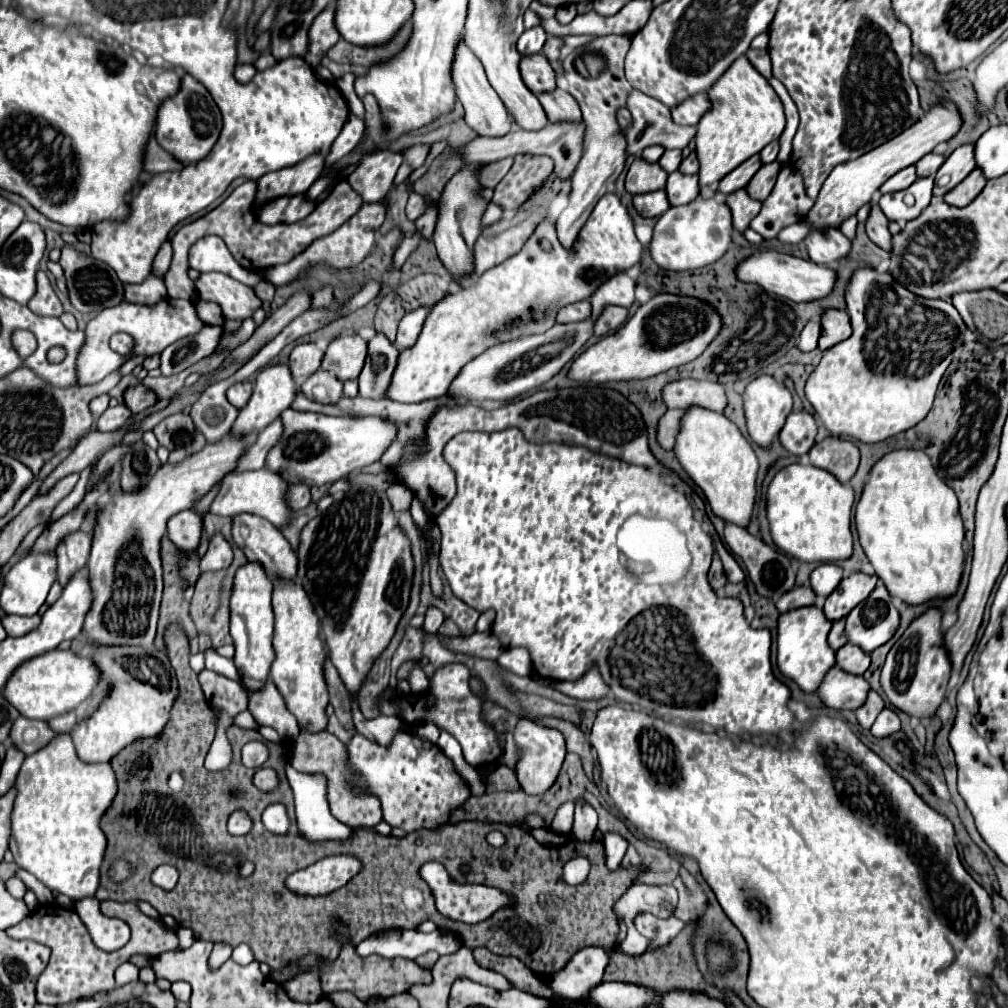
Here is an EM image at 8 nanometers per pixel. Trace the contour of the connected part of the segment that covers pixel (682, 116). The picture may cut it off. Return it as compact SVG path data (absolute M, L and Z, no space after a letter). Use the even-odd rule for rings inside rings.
M695 94L693 98L687 98L679 106L675 106L671 110L671 114L673 114L675 124L679 124L679 126L695 126L707 110L709 110L707 96L705 94Z

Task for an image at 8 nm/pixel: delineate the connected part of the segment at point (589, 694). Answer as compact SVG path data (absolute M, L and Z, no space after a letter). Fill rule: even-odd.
M591 666L579 680L575 682L557 682L555 688L571 698L577 700L601 700L609 696L609 686L603 680L601 672L597 670L597 666Z

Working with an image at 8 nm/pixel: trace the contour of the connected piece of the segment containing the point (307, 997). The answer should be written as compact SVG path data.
M303 970L299 972L293 980L285 980L283 988L287 990L289 998L293 1000L301 1000L301 1002L313 1002L319 1000L323 990L319 986L321 972L317 974L317 970Z

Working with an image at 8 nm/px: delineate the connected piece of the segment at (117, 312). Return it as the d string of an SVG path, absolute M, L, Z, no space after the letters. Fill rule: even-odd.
M165 298L157 306L143 306L122 301L113 308L101 310L87 326L89 334L89 346L81 352L81 384L95 384L101 382L107 374L117 370L121 364L135 356L153 356L161 353L169 344L190 335L195 335L201 328L205 328L205 322L199 318L197 308L191 300L175 300ZM115 332L130 334L135 340L135 346L129 356L121 356L119 352L111 350L109 340Z

